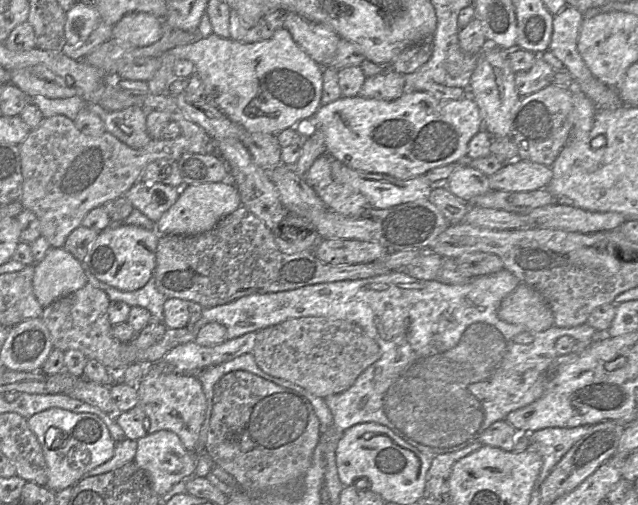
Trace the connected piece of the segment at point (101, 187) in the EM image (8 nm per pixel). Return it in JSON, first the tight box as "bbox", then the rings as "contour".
{"bbox":[19,115,216,248],"contour":[[[54,115],[44,118],[36,128],[30,130],[19,144],[19,152],[23,175],[20,201],[24,209],[36,214],[41,226],[41,235],[47,239],[51,247],[60,248],[64,246],[69,234],[82,224],[89,211],[124,196],[140,180],[149,163],[158,159],[177,161],[186,153],[216,153],[216,148],[201,146],[181,134],[173,139],[153,139],[145,147],[134,149],[107,131],[100,136],[89,136],[82,133],[67,116]]]}

